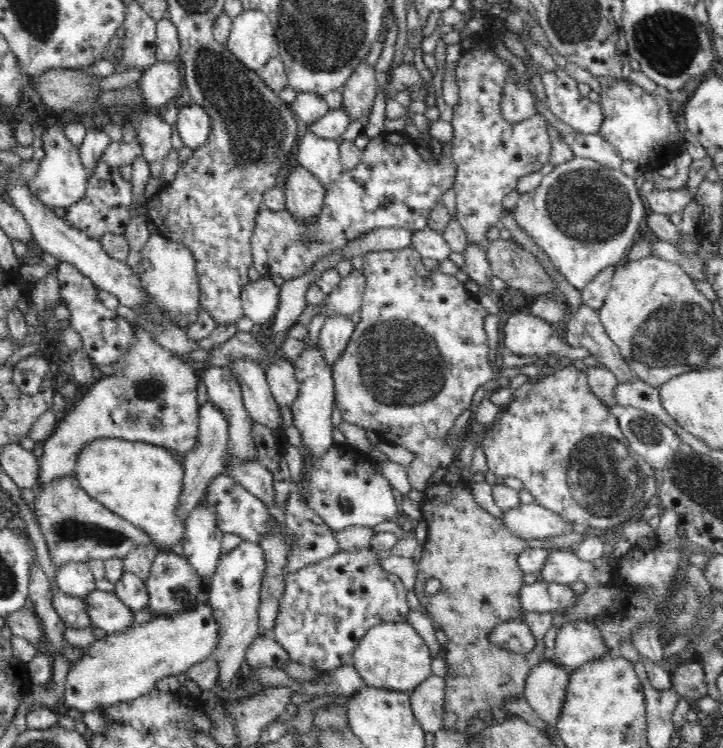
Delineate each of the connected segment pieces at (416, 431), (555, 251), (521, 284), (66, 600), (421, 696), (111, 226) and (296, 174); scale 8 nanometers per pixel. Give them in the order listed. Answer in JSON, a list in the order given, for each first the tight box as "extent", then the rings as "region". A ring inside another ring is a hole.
[{"extent":[332,246,499,493],"region":[[[413,246],[398,250],[383,249],[380,252],[366,252],[363,255],[362,269],[367,280],[361,304],[361,319],[355,324],[348,346],[340,358],[335,360],[332,369],[335,382],[335,405],[340,411],[343,422],[358,425],[366,430],[373,430],[377,433],[380,441],[392,446],[402,446],[402,448],[413,452],[415,457],[409,464],[406,474],[408,481],[411,482],[411,489],[423,493],[426,490],[428,479],[434,472],[440,468],[446,468],[452,462],[455,448],[451,447],[445,438],[452,430],[454,422],[464,410],[470,407],[476,389],[488,380],[496,379],[499,374],[488,363],[488,335],[484,331],[484,318],[489,315],[486,308],[482,307],[476,294],[465,290],[465,284],[458,281],[456,276],[450,276],[442,271],[434,271],[433,268],[429,269],[422,261],[423,258]]]},{"extent":[513,157,648,291],"region":[[[574,157],[554,166],[551,173],[544,175],[533,191],[522,193],[513,208],[513,218],[518,226],[548,254],[555,268],[575,289],[582,291],[601,270],[621,265],[626,250],[634,245],[637,236],[645,227],[648,207],[634,179],[621,169],[610,169],[590,158]]]},{"extent":[486,237,556,298],"region":[[[500,237],[490,241],[486,249],[493,276],[502,279],[508,288],[522,290],[536,298],[556,290],[556,284],[538,258],[514,239]]]},{"extent":[52,589,92,629],"region":[[[59,589],[52,592],[52,604],[66,628],[85,629],[92,625],[83,598],[72,596]]]},{"extent":[411,675,445,732],"region":[[[430,675],[411,695],[411,707],[424,732],[438,732],[444,724],[445,679]]]},{"extent":[61,162,133,241],"region":[[[98,162],[94,176],[87,182],[84,196],[65,211],[61,212],[71,226],[81,230],[86,236],[99,241],[104,234],[125,234],[130,222],[130,208],[133,200],[133,184],[122,179],[118,168],[108,166],[105,162]]]},{"extent":[285,162,326,220],"region":[[[293,162],[288,164],[289,176],[285,183],[286,193],[286,208],[290,211],[292,216],[299,218],[299,220],[316,220],[320,216],[322,204],[324,204],[324,196],[326,196],[326,189],[322,183],[309,170],[306,170],[299,163],[294,167]]]}]

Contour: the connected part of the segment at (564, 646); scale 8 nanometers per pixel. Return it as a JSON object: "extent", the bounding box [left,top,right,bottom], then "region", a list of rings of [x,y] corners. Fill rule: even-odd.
{"extent":[555,621,610,673],"region":[[[577,621],[559,628],[555,638],[555,659],[558,665],[572,673],[588,660],[598,660],[610,651],[594,623]]]}

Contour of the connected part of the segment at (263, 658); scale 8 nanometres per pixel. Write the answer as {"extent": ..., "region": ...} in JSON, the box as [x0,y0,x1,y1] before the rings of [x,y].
{"extent":[245,636,290,670],"region":[[[258,636],[256,637],[248,647],[245,654],[246,664],[251,667],[278,667],[283,670],[283,666],[290,661],[288,653],[282,648],[281,644],[278,644],[270,636]]]}

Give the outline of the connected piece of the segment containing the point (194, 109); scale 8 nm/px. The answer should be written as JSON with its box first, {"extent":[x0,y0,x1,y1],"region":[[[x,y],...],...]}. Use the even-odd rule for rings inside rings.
{"extent":[176,103,212,150],"region":[[[196,103],[179,110],[176,127],[184,145],[193,150],[206,144],[212,130],[208,113]]]}

